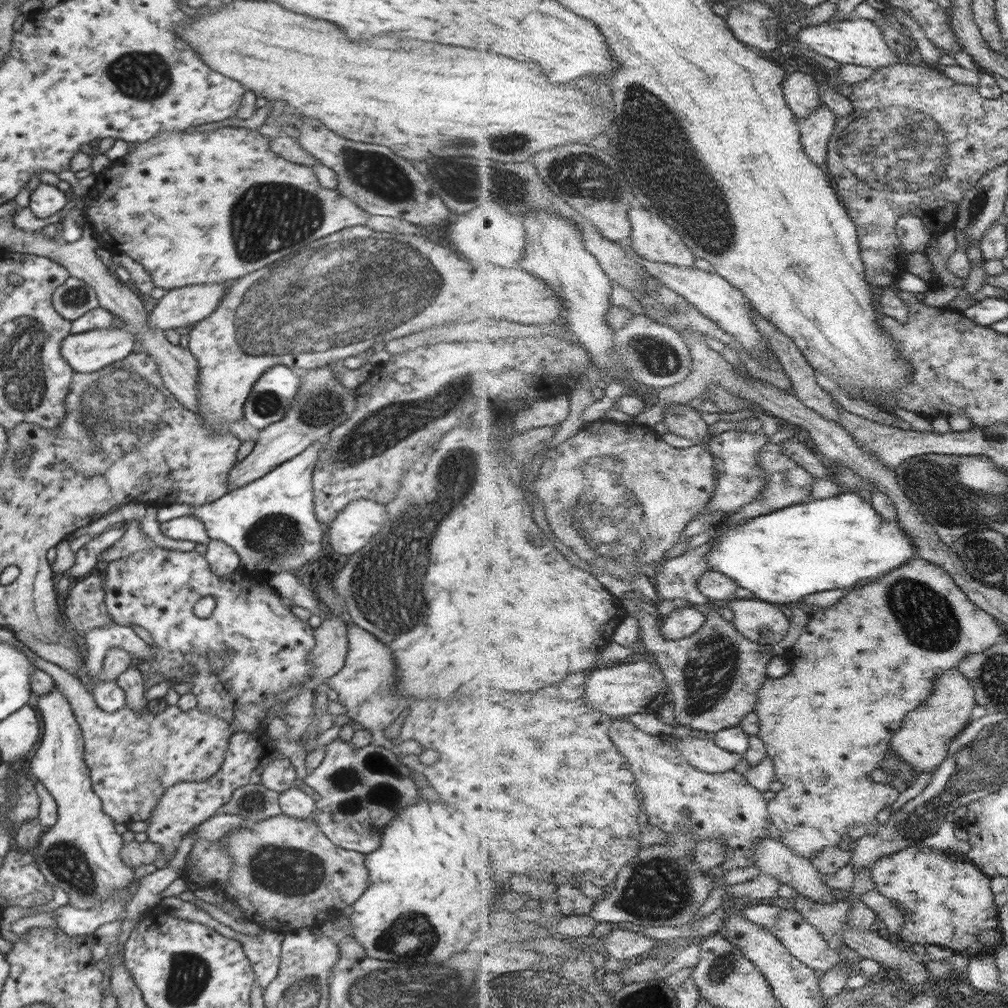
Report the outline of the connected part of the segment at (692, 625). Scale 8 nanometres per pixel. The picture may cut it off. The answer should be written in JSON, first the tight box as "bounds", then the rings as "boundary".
{"bounds":[662,608,708,640],"boundary":[[[676,608],[662,618],[662,634],[667,639],[680,640],[696,634],[708,622],[707,614],[698,608]]]}

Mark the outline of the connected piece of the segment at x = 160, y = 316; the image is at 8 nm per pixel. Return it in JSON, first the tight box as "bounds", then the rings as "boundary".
{"bounds":[149,281,229,330],"boundary":[[[229,281],[183,286],[168,290],[149,314],[149,327],[187,330],[216,311]]]}

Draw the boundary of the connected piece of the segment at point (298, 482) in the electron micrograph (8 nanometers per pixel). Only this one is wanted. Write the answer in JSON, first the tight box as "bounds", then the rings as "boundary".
{"bounds":[190,436,326,573],"boundary":[[[326,436],[317,439],[298,456],[283,462],[262,478],[229,490],[214,502],[196,506],[195,509],[192,509],[190,516],[194,516],[196,520],[200,520],[205,524],[211,539],[225,542],[238,553],[239,568],[258,571],[258,564],[268,564],[269,566],[273,560],[277,560],[281,564],[282,571],[301,573],[307,564],[317,558],[318,551],[324,547],[322,545],[324,532],[320,522],[316,519],[313,505],[312,472],[318,453],[323,449],[326,439]]]}

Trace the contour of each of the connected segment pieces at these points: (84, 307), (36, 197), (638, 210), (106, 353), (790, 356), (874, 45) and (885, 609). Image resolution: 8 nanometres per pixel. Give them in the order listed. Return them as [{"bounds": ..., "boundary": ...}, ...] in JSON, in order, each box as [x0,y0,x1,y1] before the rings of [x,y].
[{"bounds":[52,277,100,321],"boundary":[[[70,277],[54,289],[52,307],[62,318],[73,321],[90,310],[100,309],[100,302],[92,286]]]},{"bounds":[29,183,70,218],"boundary":[[[40,183],[31,190],[29,207],[38,218],[48,218],[59,210],[67,209],[70,195],[55,185]]]},{"bounds":[629,206,696,268],"boundary":[[[637,206],[629,216],[633,222],[631,243],[642,258],[682,268],[696,268],[696,254],[686,245],[682,234],[670,226],[662,215]]]},{"bounds":[59,322,136,373],"boundary":[[[117,322],[104,330],[70,333],[61,340],[59,351],[74,373],[94,373],[126,358],[136,341],[135,334]]]},{"bounds":[753,309,841,422],"boundary":[[[754,309],[753,317],[762,331],[762,334],[769,340],[774,351],[783,363],[783,369],[791,379],[791,382],[796,388],[796,394],[802,399],[804,404],[807,404],[810,408],[817,410],[822,416],[829,418],[833,421],[841,422],[841,414],[838,408],[838,402],[834,399],[834,396],[830,392],[826,392],[820,384],[818,384],[818,378],[816,378],[816,370],[812,363],[808,360],[808,357],[804,354],[804,351],[798,346],[794,337],[786,334],[781,328],[778,328],[777,324],[774,324],[766,315],[758,312]]]},{"bounds":[798,16,898,69],"boundary":[[[854,16],[852,19],[846,19],[845,21],[806,27],[799,31],[798,36],[810,48],[842,64],[859,64],[879,69],[898,63],[897,52],[888,44],[884,29],[873,20]]]},{"bounds":[755,556,1001,862],"boundary":[[[919,556],[913,558],[910,563],[893,570],[893,572],[894,574],[888,574],[886,578],[878,580],[876,584],[866,584],[866,586],[851,590],[838,604],[830,608],[816,610],[812,616],[808,616],[808,625],[803,629],[799,640],[787,654],[792,663],[790,674],[783,679],[769,677],[767,684],[762,687],[761,700],[758,701],[758,707],[755,711],[762,720],[759,736],[768,748],[768,755],[775,760],[778,772],[777,781],[784,784],[783,791],[777,793],[776,797],[769,802],[773,824],[781,831],[782,840],[792,848],[792,851],[812,862],[818,855],[822,855],[828,846],[840,846],[846,834],[852,837],[852,835],[875,824],[878,814],[887,806],[892,806],[902,796],[902,791],[897,790],[891,784],[875,781],[877,770],[883,766],[883,762],[890,753],[894,736],[898,730],[902,729],[906,717],[910,713],[914,713],[923,702],[929,700],[935,690],[935,680],[939,678],[940,674],[957,667],[967,654],[984,652],[996,644],[996,638],[1001,633],[1000,626],[996,623],[997,620],[985,610],[972,604],[962,589],[956,586],[952,577],[941,566],[936,566],[933,562],[928,562]]]}]

